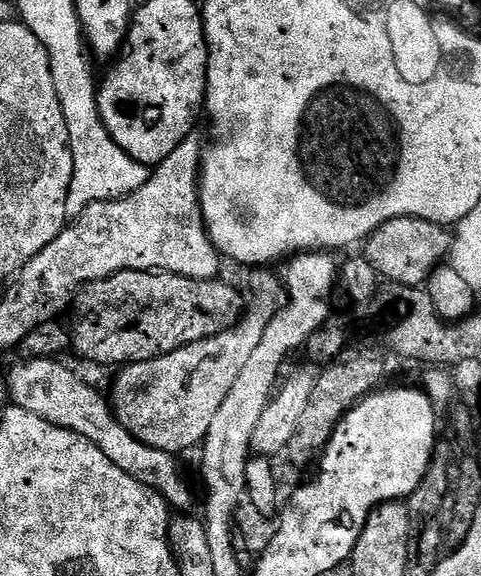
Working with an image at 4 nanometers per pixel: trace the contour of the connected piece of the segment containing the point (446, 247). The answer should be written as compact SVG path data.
M399 217L379 225L364 240L364 258L369 260L382 280L399 287L420 288L428 284L431 273L446 262L451 251L451 231L448 226L415 217Z

